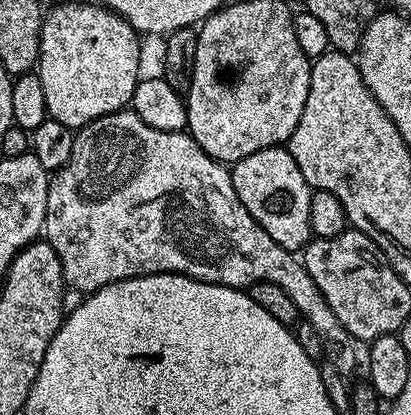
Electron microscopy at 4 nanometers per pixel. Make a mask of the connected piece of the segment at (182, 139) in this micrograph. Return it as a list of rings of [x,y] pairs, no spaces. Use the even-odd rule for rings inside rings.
[[[131,111],[102,115],[98,119],[86,123],[81,129],[75,130],[74,151],[70,151],[70,159],[62,168],[51,174],[48,183],[43,236],[50,243],[50,247],[54,247],[54,251],[58,255],[62,265],[65,286],[76,289],[83,295],[97,293],[102,287],[106,287],[115,281],[125,281],[131,277],[145,277],[155,273],[180,273],[184,277],[194,278],[195,281],[205,281],[211,285],[229,285],[232,289],[244,289],[263,281],[278,283],[278,287],[282,287],[282,291],[286,291],[286,295],[290,295],[290,299],[294,299],[300,317],[308,321],[310,326],[318,331],[318,335],[321,336],[324,344],[326,360],[334,363],[334,367],[338,367],[338,371],[346,379],[351,378],[351,373],[356,369],[358,342],[356,338],[350,335],[350,331],[346,331],[346,327],[342,327],[338,315],[334,315],[334,311],[330,311],[330,303],[326,303],[326,299],[322,299],[322,291],[318,291],[314,279],[310,279],[310,271],[306,271],[303,260],[293,250],[274,243],[274,239],[270,239],[270,235],[266,235],[266,231],[253,219],[250,211],[246,211],[246,207],[242,207],[242,203],[234,191],[231,172],[221,162],[215,161],[187,131],[179,133],[158,131],[154,127],[142,123],[142,119],[138,119],[138,115]]]

